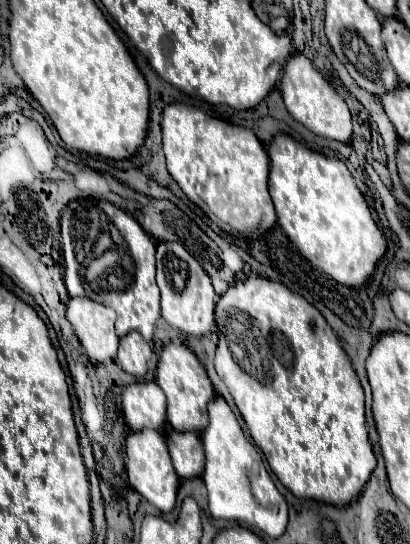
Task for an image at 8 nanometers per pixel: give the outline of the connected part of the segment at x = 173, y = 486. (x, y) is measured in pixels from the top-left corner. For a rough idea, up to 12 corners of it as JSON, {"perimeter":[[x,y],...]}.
{"perimeter":[[156,429],[126,435],[130,485],[154,507],[176,505],[180,477]]}

